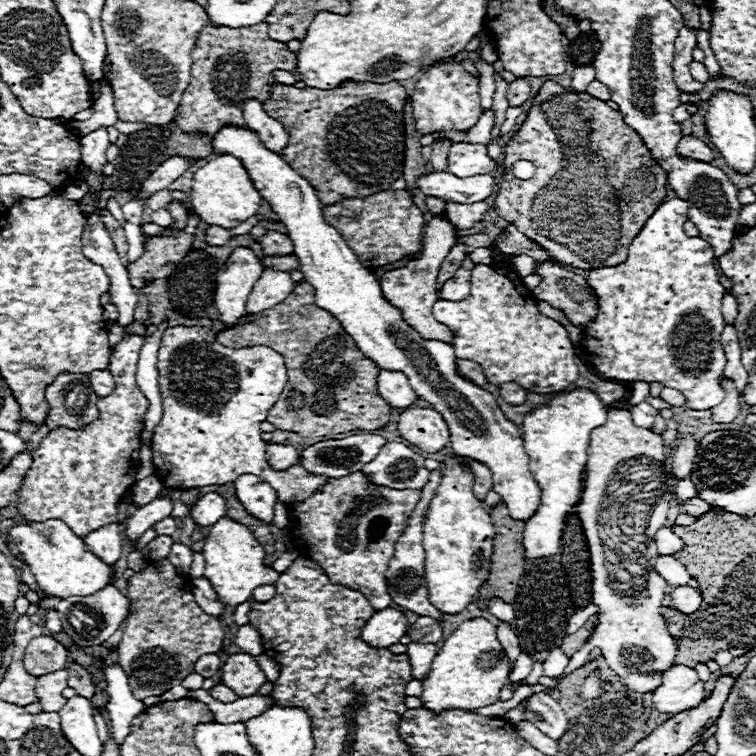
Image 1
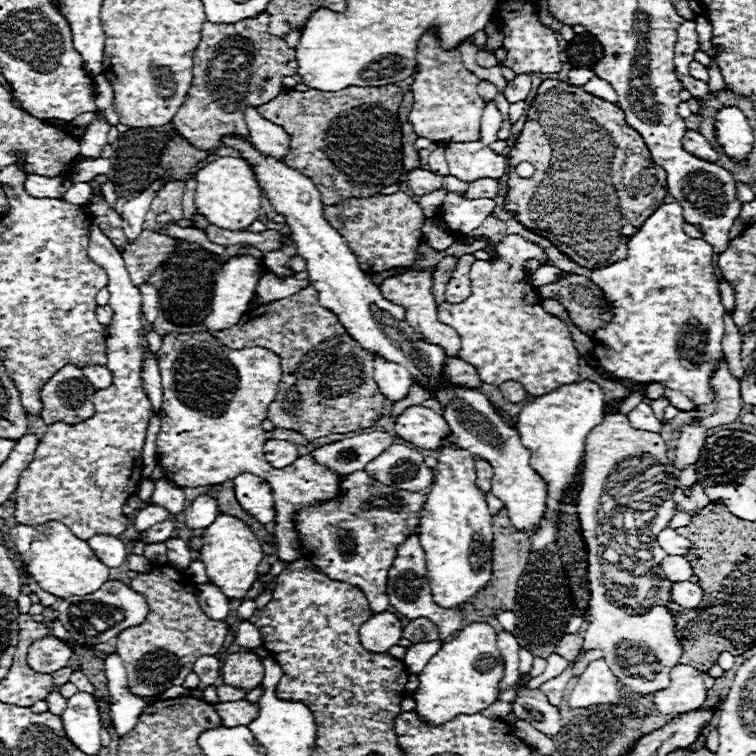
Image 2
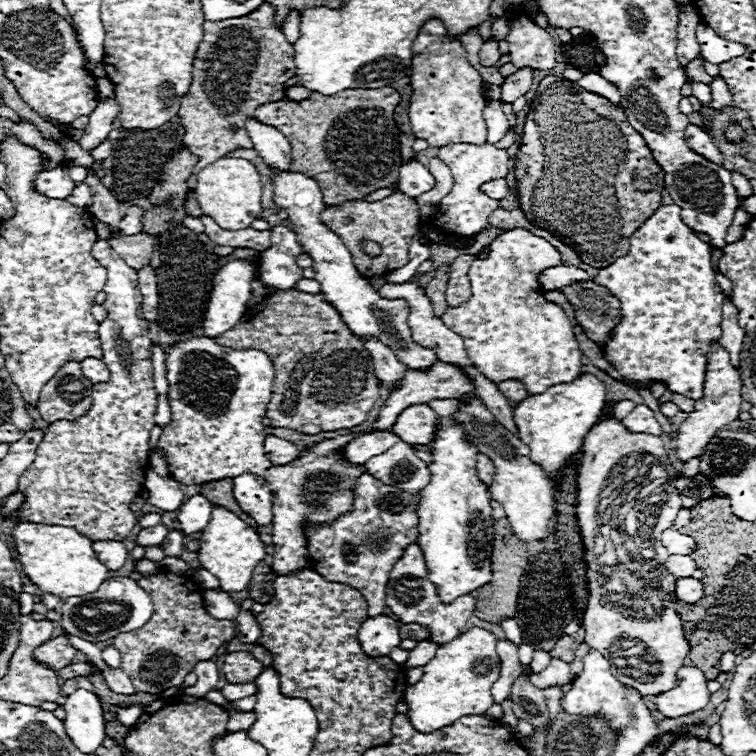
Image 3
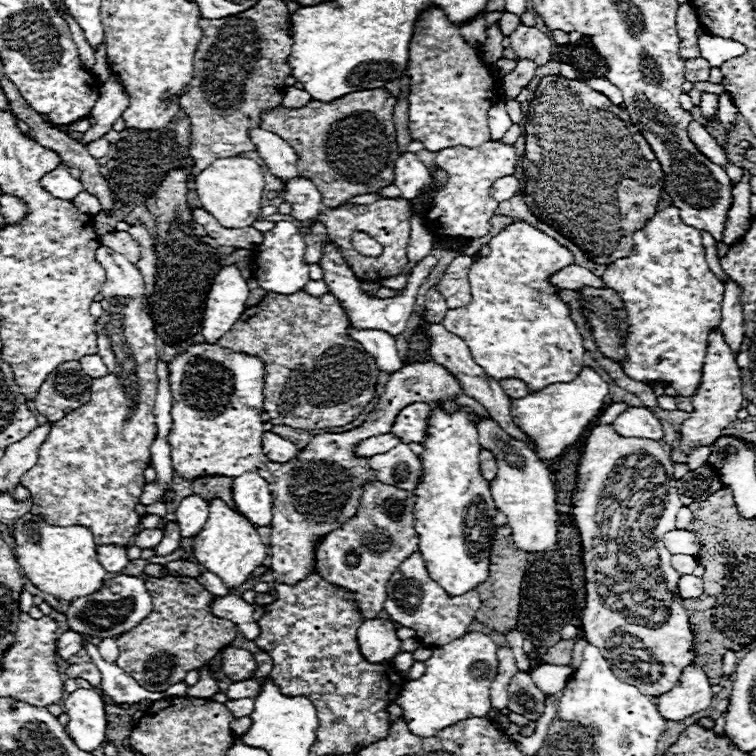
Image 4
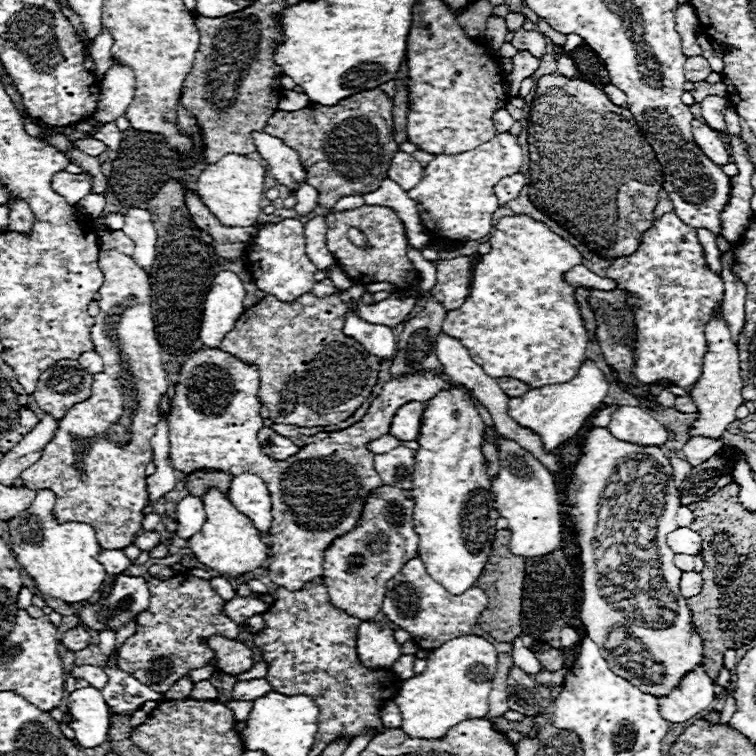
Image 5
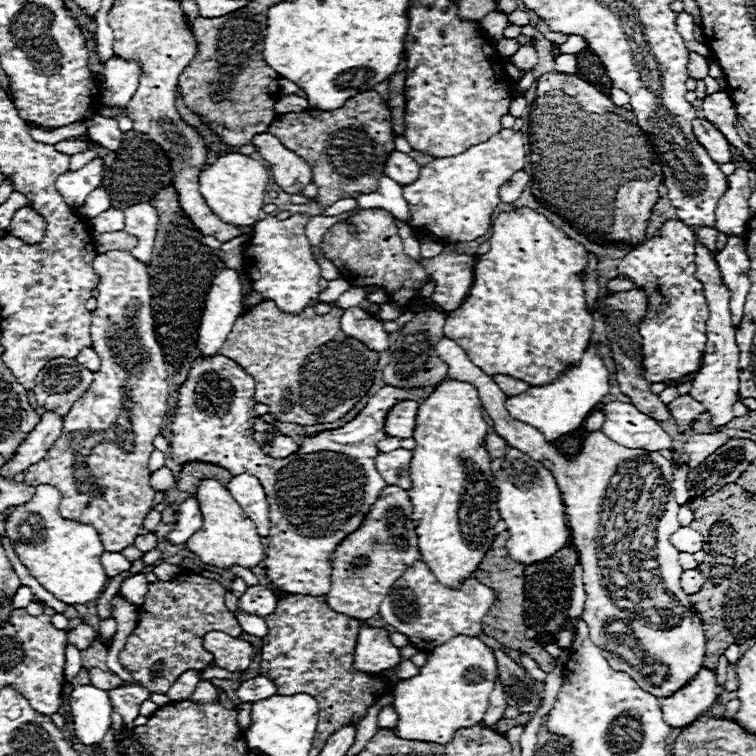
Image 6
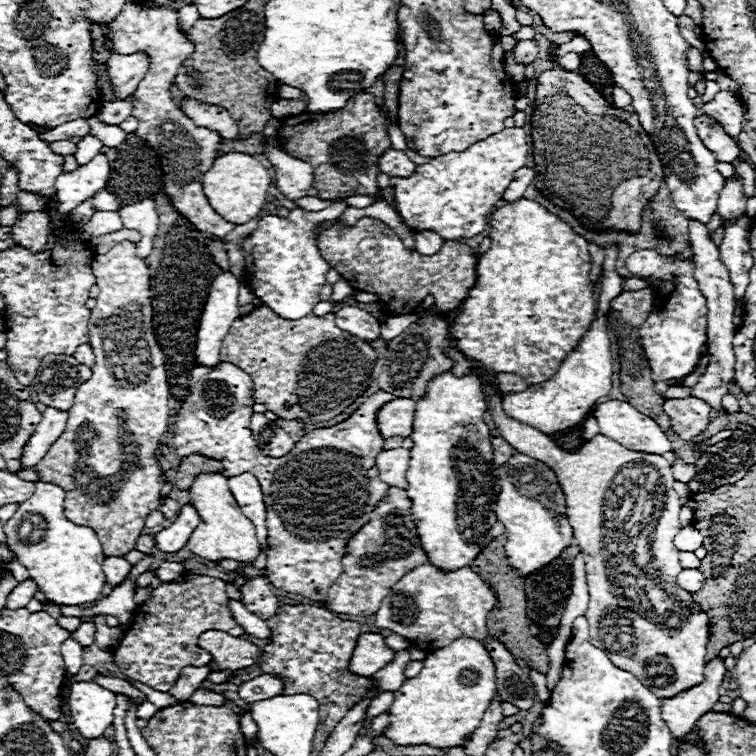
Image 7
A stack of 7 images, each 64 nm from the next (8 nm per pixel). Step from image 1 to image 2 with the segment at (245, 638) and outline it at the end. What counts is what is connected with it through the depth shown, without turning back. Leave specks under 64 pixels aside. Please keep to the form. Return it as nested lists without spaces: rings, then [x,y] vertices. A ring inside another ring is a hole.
[[[248,620],[241,621],[237,631],[235,631],[235,643],[242,648],[248,650],[256,650],[262,648],[262,640],[260,640],[260,632],[256,626],[252,626]]]

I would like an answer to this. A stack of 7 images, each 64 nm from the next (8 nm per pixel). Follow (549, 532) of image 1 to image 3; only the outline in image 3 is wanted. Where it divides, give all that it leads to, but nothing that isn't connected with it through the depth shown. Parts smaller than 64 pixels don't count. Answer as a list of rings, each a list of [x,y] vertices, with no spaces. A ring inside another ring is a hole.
[[[582,374],[574,382],[556,384],[544,394],[532,394],[526,400],[518,402],[514,408],[514,422],[518,426],[518,436],[528,444],[532,460],[550,476],[556,478],[570,462],[574,454],[580,452],[582,442],[592,426],[602,420],[602,410],[606,406],[606,388],[592,376]]]

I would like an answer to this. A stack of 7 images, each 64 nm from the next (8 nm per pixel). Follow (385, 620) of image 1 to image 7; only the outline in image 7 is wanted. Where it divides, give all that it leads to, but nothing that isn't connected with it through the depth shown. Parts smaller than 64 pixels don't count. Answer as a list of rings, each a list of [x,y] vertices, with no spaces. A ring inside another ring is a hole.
[[[364,632],[356,642],[350,672],[356,672],[358,676],[370,676],[372,672],[378,672],[390,664],[394,660],[394,654],[396,652],[388,648],[382,634]]]

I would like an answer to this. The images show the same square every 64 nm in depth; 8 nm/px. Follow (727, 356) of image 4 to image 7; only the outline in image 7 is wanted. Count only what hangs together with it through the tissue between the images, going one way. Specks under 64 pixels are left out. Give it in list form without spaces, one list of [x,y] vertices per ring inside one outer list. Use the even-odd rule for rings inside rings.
[[[690,222],[688,224],[688,234],[694,250],[694,276],[700,284],[700,292],[706,298],[707,314],[707,343],[710,362],[700,376],[700,380],[692,386],[692,396],[704,400],[710,404],[710,408],[718,412],[728,412],[722,406],[724,394],[730,394],[730,384],[734,384],[734,364],[736,364],[736,354],[734,354],[734,344],[732,338],[736,336],[736,326],[734,326],[734,288],[728,280],[728,270],[724,270],[724,264],[720,262],[718,246],[708,238],[708,230],[700,222]]]

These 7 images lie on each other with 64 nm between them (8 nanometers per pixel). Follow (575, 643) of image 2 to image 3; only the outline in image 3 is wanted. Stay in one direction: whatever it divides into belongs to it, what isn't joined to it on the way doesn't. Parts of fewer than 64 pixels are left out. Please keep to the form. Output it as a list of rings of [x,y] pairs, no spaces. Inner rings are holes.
[[[584,630],[572,634],[572,636],[562,636],[556,646],[550,650],[550,656],[552,658],[558,658],[558,660],[564,660],[564,662],[572,662],[574,660],[574,652],[576,648],[584,642]]]

